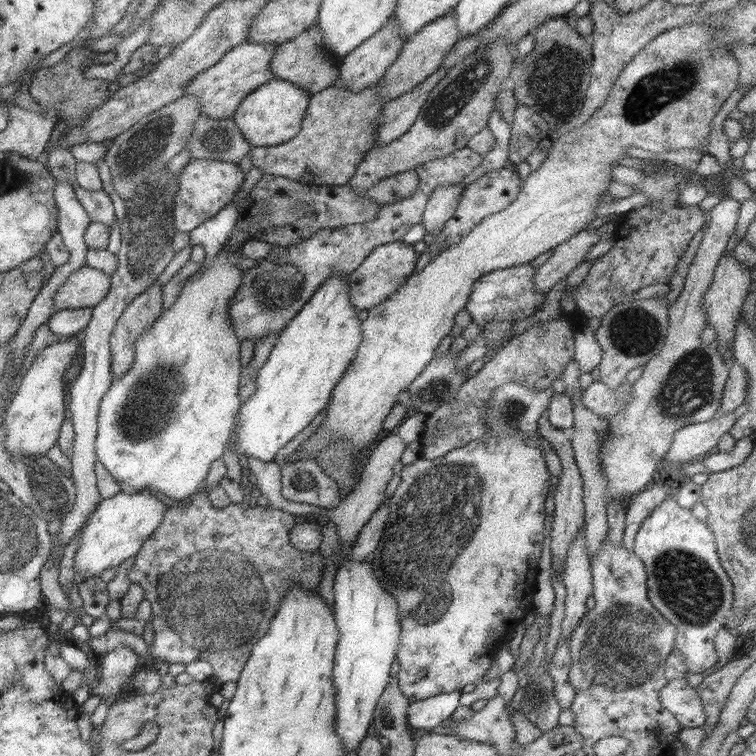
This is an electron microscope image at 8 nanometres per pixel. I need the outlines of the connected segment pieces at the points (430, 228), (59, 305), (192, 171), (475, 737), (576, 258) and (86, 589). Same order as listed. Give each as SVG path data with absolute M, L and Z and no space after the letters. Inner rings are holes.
M451 183L450 186L436 188L430 195L420 219L426 235L433 237L453 217L461 192L462 188L458 183Z
M81 266L59 285L53 295L53 311L94 307L109 291L110 276L89 266Z
M205 158L191 159L178 176L178 187L173 196L172 222L176 232L184 233L191 232L199 224L218 214L239 191L239 186L247 182L239 164Z
M498 696L488 699L487 704L472 716L459 721L448 717L440 726L451 729L449 735L456 735L460 740L494 747L499 755L507 755L516 746L512 722L507 717L504 701Z
M595 229L581 230L565 242L560 242L555 246L552 249L551 257L534 270L533 288L543 294L553 284L564 280L575 266L584 261L585 253L589 251L589 247L600 240L595 231Z
M99 577L87 578L76 582L77 591L82 599L82 612L93 620L104 616L107 603L110 601L106 591L106 582Z

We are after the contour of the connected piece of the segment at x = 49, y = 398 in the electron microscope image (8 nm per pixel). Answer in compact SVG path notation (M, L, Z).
M77 334L71 338L60 338L58 341L45 346L39 350L36 357L31 362L25 375L21 378L17 392L11 399L9 407L1 418L3 428L5 428L5 439L3 439L3 448L13 456L41 456L57 442L59 437L59 427L61 421L65 419L63 407L63 382L62 376L65 369L67 369L75 358L75 352L78 347L81 348L82 334Z

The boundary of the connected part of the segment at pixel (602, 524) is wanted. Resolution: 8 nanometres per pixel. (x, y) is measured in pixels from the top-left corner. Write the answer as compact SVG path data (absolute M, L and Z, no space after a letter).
M573 356L569 358L567 366L563 368L559 376L559 380L563 386L560 391L563 394L567 394L571 398L572 412L573 412L573 424L574 428L572 440L570 445L573 451L573 458L578 472L582 478L582 503L584 504L584 526L585 526L585 552L589 559L595 552L601 550L603 546L603 538L606 538L606 532L608 531L608 524L606 520L606 500L605 500L605 483L607 478L603 476L603 472L600 470L598 464L599 458L599 443L603 439L603 433L607 433L607 420L593 414L590 410L587 410L583 404L581 404L581 395L583 395L583 388L579 386L579 375L581 370L577 366L577 362L573 360Z

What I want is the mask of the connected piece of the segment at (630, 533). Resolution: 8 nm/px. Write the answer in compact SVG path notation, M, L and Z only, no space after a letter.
M651 482L645 490L641 490L639 494L635 494L626 501L625 504L625 528L622 536L622 544L625 550L632 552L634 536L639 525L644 518L653 510L658 504L663 502L668 493L661 482L661 486Z

